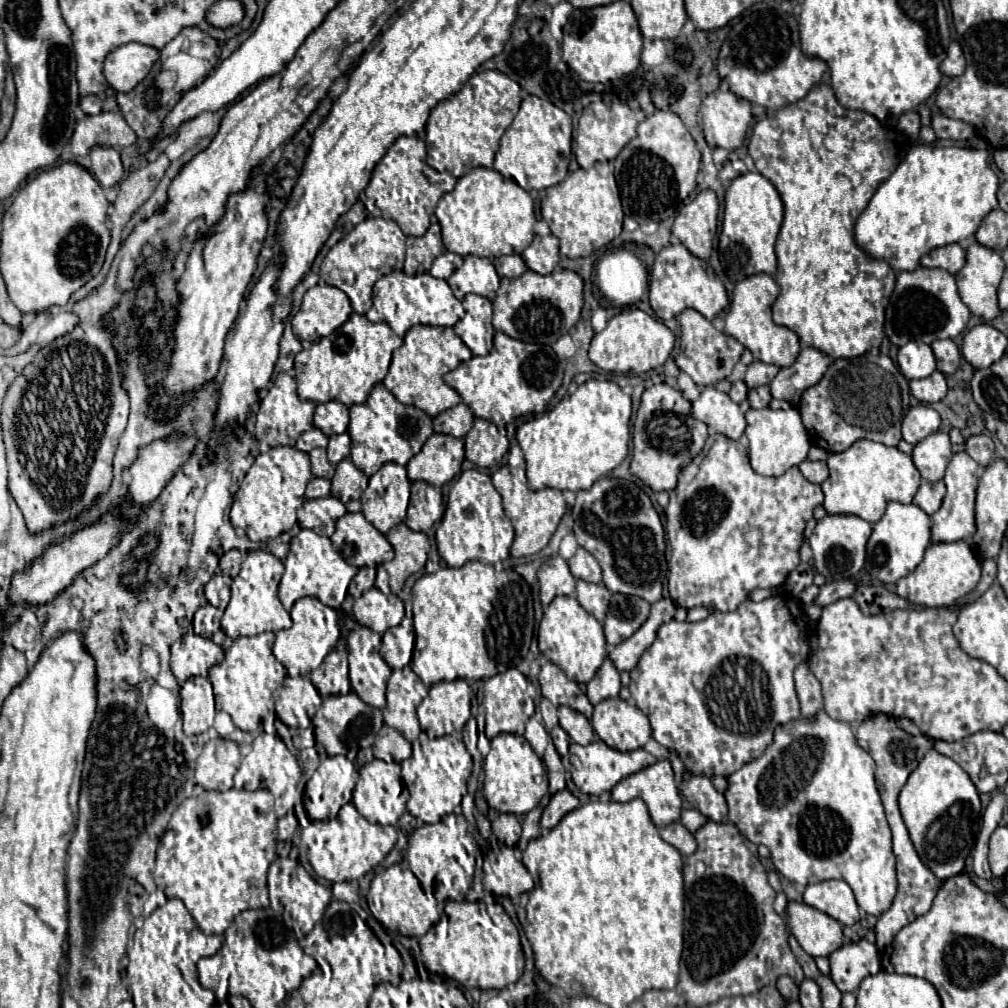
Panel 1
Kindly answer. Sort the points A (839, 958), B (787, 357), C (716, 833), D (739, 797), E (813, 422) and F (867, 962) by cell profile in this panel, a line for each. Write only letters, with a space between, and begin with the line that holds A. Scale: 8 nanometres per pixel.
A F
B
C
D
E

